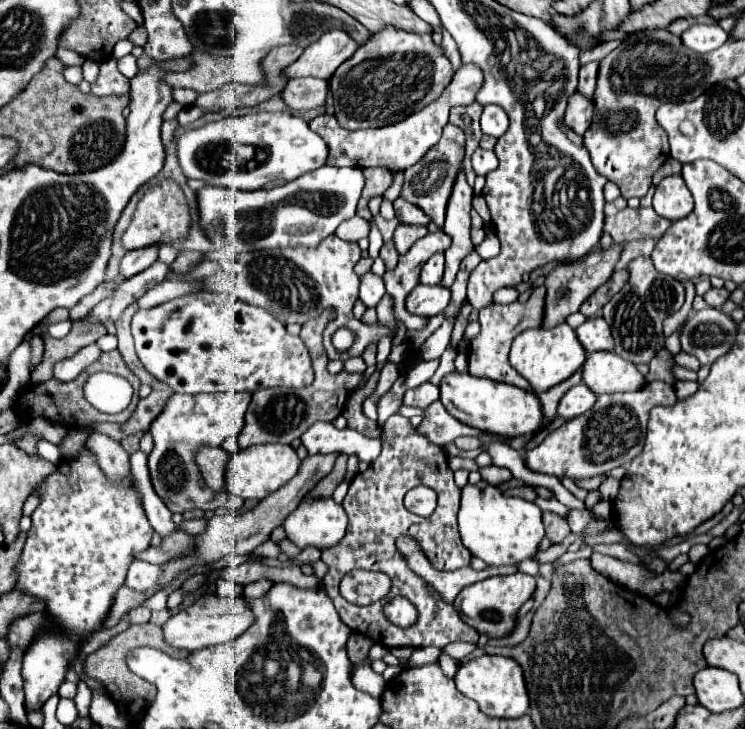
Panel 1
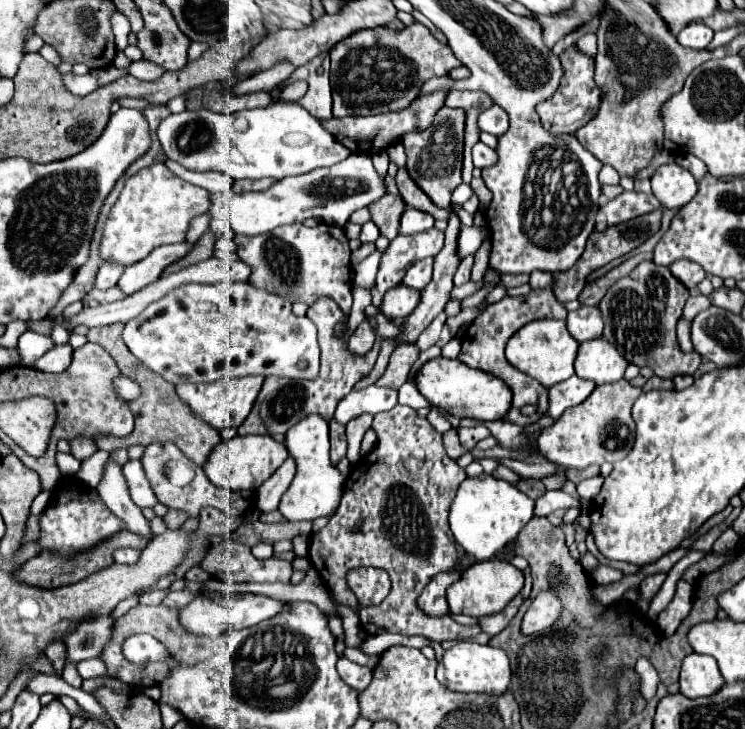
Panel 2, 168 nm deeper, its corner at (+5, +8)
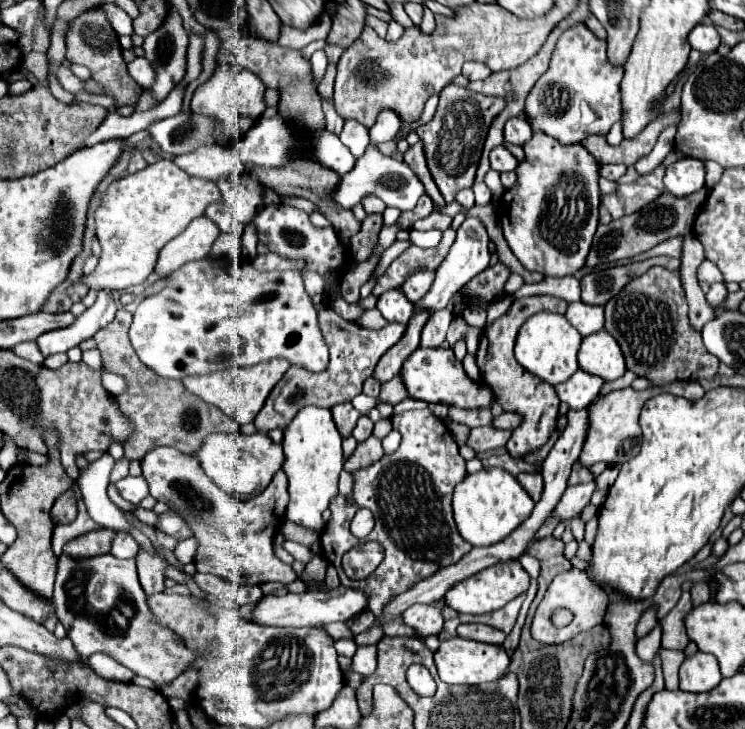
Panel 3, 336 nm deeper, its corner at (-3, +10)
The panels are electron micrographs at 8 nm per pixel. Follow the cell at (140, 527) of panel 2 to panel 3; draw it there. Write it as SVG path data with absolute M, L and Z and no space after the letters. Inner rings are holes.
M139 550L139 554L137 554L137 570L139 570L139 582L143 586L145 596L153 596L153 594L165 590L163 566L165 566L165 562L161 558L155 558L149 552Z

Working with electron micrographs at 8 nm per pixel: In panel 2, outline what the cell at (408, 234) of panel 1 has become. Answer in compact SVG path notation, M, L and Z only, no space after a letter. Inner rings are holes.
M407 208L401 214L401 224L399 224L399 234L417 234L433 228L433 218L425 212L419 212L415 208Z

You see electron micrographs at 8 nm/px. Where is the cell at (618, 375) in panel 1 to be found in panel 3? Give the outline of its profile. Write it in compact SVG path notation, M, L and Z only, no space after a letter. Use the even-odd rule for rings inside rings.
M593 332L583 338L579 348L579 366L603 380L617 380L625 374L625 360L617 340L607 332Z

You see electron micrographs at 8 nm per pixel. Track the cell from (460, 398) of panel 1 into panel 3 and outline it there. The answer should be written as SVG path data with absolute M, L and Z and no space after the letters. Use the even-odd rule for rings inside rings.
M417 348L401 368L401 380L409 392L409 398L413 400L423 400L427 404L449 404L457 408L483 408L491 406L493 394L487 384L483 382L473 382L467 378L463 366L457 362L453 350L443 350L443 348Z

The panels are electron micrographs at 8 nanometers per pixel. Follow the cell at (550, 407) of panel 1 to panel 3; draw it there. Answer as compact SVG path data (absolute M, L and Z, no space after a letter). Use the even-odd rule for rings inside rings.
M503 412L501 416L493 418L491 424L495 428L501 428L501 430L515 430L521 424L521 416L519 414L513 414L513 412Z

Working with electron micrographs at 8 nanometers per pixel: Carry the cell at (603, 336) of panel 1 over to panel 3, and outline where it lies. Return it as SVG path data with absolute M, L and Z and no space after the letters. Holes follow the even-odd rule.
M571 302L567 306L565 318L579 330L581 336L589 336L591 332L601 330L605 322L601 306L589 306L583 302Z

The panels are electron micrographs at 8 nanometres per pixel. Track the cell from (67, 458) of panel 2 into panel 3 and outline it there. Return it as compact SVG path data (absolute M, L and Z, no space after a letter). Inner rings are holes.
M105 452L97 462L89 464L89 470L83 470L79 476L79 486L83 492L83 500L87 506L89 516L111 530L129 530L135 540L143 538L143 532L139 528L133 528L125 516L123 510L119 510L107 496L107 486L109 486L109 472L113 468L115 460L109 452Z

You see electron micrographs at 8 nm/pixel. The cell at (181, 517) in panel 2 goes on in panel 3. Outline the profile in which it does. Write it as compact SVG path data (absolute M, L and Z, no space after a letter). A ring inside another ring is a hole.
M165 512L157 518L157 524L155 524L157 530L173 536L175 540L185 540L185 538L191 538L191 532L189 532L189 526L185 524L185 520L179 518L179 514L175 512Z

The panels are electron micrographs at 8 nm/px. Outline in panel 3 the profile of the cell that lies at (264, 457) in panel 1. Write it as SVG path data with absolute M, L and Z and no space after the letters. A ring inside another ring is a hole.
M209 434L201 448L195 452L203 472L227 494L247 498L263 492L275 472L281 468L285 456L281 444L275 444L267 434Z

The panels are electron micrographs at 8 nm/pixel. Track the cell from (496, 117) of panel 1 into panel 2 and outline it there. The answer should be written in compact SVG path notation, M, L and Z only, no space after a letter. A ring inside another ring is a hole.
M493 104L491 108L487 108L487 110L483 110L483 112L479 114L479 128L481 128L483 132L493 134L493 136L501 136L501 134L509 128L507 112L505 112L501 106Z

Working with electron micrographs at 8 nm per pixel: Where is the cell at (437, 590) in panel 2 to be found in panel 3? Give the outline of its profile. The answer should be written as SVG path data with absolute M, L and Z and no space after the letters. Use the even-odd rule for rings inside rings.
M437 602L437 604L415 604L411 608L407 608L403 612L403 622L413 628L415 636L419 640L425 640L431 634L437 634L443 626L443 616L441 616L441 608L445 606L445 602Z

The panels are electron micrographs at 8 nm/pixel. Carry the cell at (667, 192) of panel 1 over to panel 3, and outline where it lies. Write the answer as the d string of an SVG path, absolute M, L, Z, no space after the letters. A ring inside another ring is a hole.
M681 158L667 166L665 188L673 196L689 196L705 186L705 164L697 158Z

